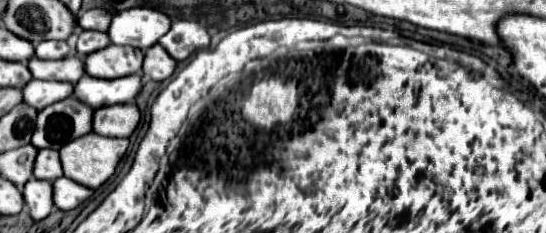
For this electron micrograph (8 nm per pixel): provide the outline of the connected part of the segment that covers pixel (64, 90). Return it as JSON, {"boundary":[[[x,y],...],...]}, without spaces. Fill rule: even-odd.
{"boundary":[[[30,80],[22,88],[22,102],[30,104],[36,110],[42,110],[54,102],[60,102],[72,94],[74,86],[70,82],[44,82]]]}

